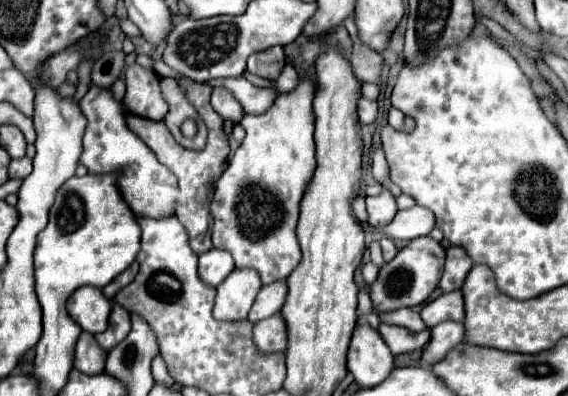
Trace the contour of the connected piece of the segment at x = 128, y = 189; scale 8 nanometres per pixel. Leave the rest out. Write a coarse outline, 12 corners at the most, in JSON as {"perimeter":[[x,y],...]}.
{"perimeter":[[90,81],[80,163],[118,173],[140,217],[174,215],[174,175]]}

